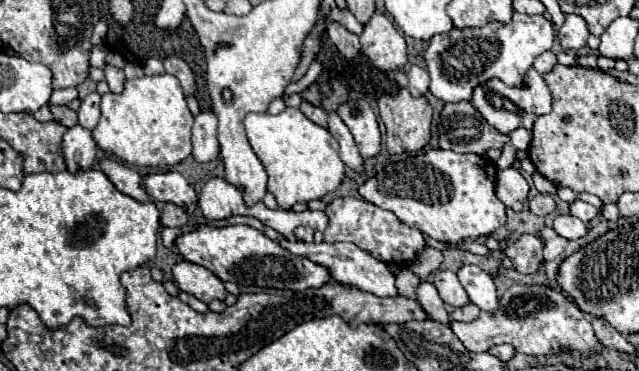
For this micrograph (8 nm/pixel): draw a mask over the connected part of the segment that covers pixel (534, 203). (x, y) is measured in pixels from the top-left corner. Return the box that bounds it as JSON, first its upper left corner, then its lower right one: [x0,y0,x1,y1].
[529,194,555,216]

